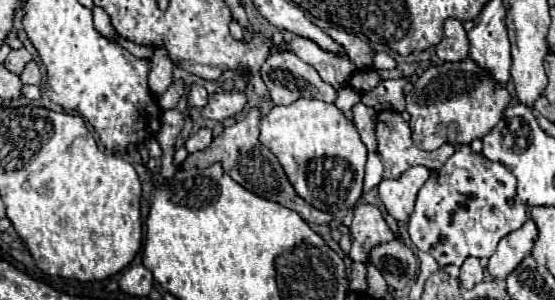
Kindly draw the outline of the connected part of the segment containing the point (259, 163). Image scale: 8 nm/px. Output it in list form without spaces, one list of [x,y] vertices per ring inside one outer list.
[[[252,107],[250,113],[240,123],[234,123],[232,127],[226,127],[222,131],[222,135],[218,139],[214,139],[204,151],[190,153],[186,157],[186,161],[182,163],[182,167],[184,169],[188,169],[188,167],[200,167],[200,169],[204,169],[204,167],[210,167],[210,165],[214,165],[218,161],[222,165],[222,169],[236,183],[240,183],[244,189],[252,191],[254,195],[270,199],[270,201],[276,201],[276,203],[280,203],[280,205],[296,211],[308,223],[330,223],[332,221],[330,213],[322,213],[322,211],[314,209],[312,205],[308,205],[304,199],[300,199],[296,195],[296,191],[290,185],[288,177],[284,175],[278,159],[258,141],[258,135],[260,135],[260,113],[258,113],[258,109]]]

